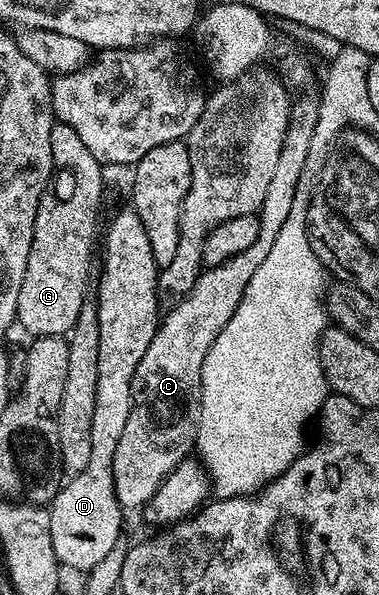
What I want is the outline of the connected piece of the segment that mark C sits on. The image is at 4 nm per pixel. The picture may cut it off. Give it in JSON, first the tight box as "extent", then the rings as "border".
{"extent":[113,255,255,511],"border":[[[237,255],[231,256],[220,266],[210,266],[202,269],[197,283],[191,292],[176,303],[177,306],[169,315],[160,319],[155,336],[151,340],[151,348],[143,352],[143,360],[139,360],[139,368],[135,368],[135,376],[131,380],[132,406],[130,415],[127,416],[126,427],[118,437],[118,446],[113,456],[114,492],[122,511],[140,511],[155,496],[155,492],[163,484],[171,471],[179,463],[186,461],[191,442],[185,437],[190,437],[196,431],[201,417],[201,373],[203,360],[207,360],[207,352],[211,344],[219,336],[219,332],[231,320],[247,284],[255,276],[253,262],[237,262]]]}

